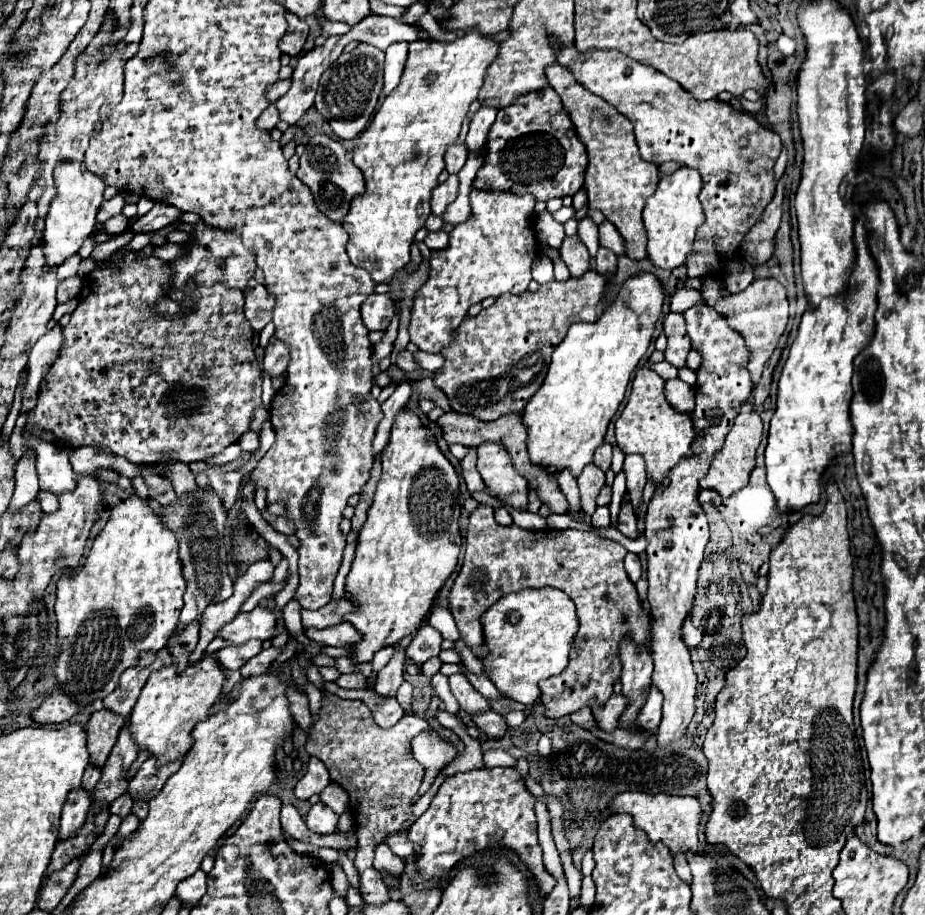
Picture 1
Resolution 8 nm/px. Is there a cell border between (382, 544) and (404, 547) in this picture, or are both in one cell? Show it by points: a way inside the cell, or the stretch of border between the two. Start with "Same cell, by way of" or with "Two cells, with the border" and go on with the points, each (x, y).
Same cell, by way of (408, 532)

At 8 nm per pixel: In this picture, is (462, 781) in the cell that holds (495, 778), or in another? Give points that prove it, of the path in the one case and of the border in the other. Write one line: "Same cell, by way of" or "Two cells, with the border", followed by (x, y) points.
Same cell, by way of (478, 776)

